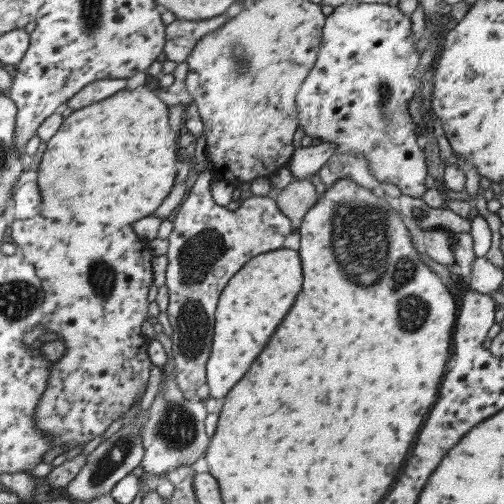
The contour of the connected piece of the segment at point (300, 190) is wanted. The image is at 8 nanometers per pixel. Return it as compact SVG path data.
M308 178L295 180L275 193L275 201L282 211L291 221L295 218L303 220L303 216L320 199L316 187Z

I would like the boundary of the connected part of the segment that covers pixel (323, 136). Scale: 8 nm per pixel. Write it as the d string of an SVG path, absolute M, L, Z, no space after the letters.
M354 3L347 5L339 5L334 8L333 12L325 16L325 25L322 29L321 43L319 53L308 77L300 86L300 90L295 96L296 108L298 111L298 126L304 130L306 136L319 138L322 143L331 142L335 144L335 154L347 154L347 152L355 152L367 158L369 171L378 182L386 182L386 184L394 184L398 186L402 195L412 196L412 198L423 198L428 190L425 185L427 176L427 164L425 161L424 150L419 150L415 144L416 124L413 121L411 110L409 109L414 92L413 72L416 71L416 66L420 62L421 54L416 51L414 39L412 35L412 25L408 18L398 6L391 6L389 3L384 4L366 4Z

